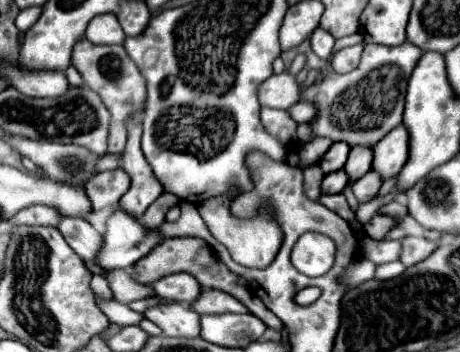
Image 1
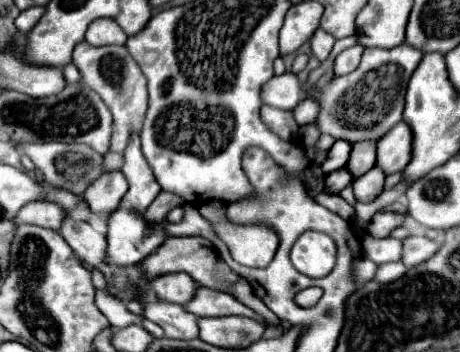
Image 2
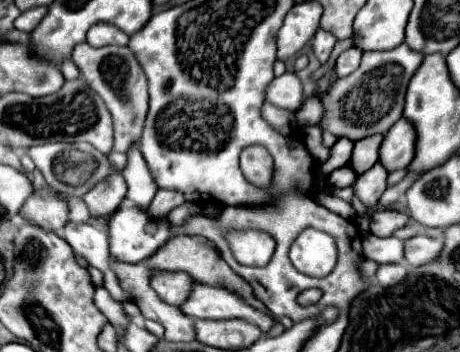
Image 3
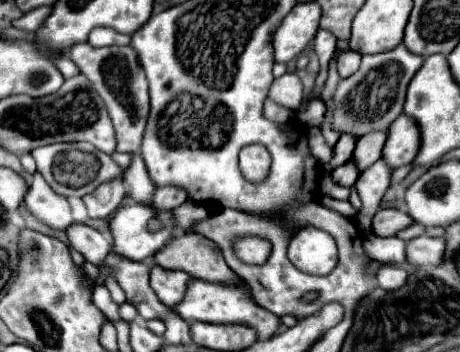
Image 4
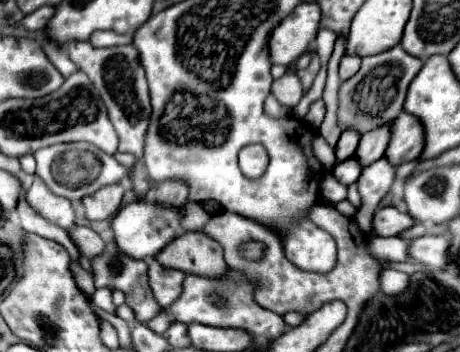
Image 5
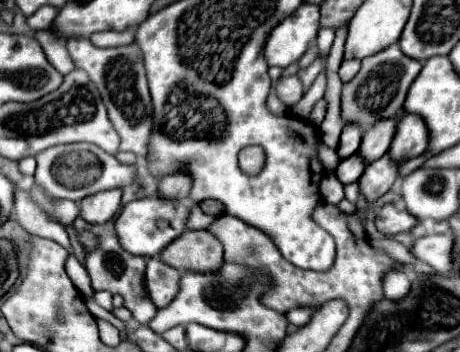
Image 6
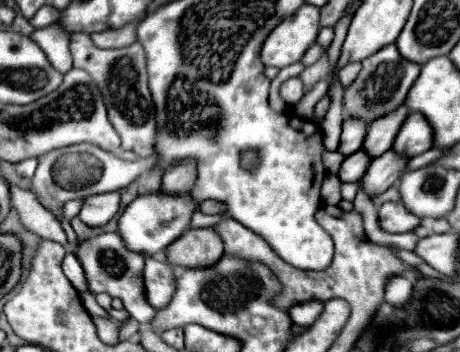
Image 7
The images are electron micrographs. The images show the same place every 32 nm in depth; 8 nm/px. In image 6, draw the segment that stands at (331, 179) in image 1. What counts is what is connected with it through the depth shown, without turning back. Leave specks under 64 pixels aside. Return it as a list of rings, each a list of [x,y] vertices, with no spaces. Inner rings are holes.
[[[354,154],[354,156],[350,156],[350,158],[346,158],[346,160],[342,160],[338,164],[336,178],[342,184],[352,184],[362,176],[362,172],[364,172],[364,162],[362,162],[362,158],[358,154]]]

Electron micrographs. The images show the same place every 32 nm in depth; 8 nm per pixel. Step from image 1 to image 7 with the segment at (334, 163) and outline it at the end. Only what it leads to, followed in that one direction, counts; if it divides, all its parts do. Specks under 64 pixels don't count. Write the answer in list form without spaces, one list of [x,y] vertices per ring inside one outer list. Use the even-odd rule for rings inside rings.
[[[344,120],[338,152],[344,156],[358,152],[362,146],[362,140],[364,140],[364,132],[366,132],[366,128],[364,128],[362,120]]]

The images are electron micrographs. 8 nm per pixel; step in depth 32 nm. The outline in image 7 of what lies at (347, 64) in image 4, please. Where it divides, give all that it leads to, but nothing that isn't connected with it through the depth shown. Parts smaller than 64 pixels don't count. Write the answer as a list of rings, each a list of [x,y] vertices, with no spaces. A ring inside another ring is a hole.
[[[348,62],[344,68],[340,68],[338,78],[340,78],[342,86],[348,86],[348,84],[354,80],[354,76],[356,76],[358,72],[360,72],[360,62]]]

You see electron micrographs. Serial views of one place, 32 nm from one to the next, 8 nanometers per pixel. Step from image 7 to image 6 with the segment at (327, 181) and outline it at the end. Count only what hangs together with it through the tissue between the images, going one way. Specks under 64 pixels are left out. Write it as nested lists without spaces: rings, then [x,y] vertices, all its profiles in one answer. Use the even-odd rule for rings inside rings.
[[[330,172],[322,178],[322,184],[320,184],[320,194],[322,194],[322,200],[328,202],[328,204],[338,204],[340,200],[344,200],[344,186],[340,184],[340,180]]]

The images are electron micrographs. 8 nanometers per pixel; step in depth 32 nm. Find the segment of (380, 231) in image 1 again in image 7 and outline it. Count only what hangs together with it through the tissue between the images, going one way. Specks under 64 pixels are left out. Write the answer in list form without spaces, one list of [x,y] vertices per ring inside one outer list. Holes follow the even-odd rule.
[[[386,202],[378,212],[378,226],[384,232],[410,232],[420,224],[418,216],[412,216],[404,206],[396,202]]]

